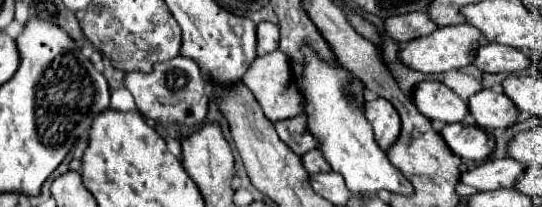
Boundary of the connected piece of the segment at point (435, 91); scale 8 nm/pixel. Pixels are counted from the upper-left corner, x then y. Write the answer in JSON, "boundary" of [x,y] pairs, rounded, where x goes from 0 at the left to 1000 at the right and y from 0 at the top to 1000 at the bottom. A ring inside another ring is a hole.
{"boundary":[[[812,391],[771,401],[760,488],[771,517],[771,536],[797,585],[852,594],[867,546],[863,498],[852,488],[830,420],[823,420]]]}

